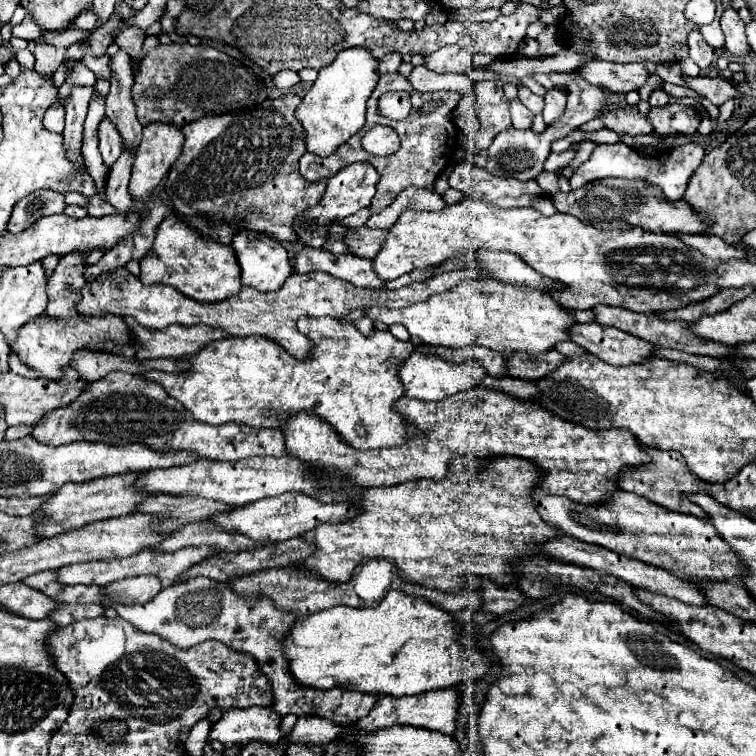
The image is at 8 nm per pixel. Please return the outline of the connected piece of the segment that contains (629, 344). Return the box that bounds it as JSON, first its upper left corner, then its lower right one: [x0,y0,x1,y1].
[568,321,654,365]

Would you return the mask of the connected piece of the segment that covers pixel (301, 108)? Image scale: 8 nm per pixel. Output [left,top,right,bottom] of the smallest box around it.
[298,47,378,157]

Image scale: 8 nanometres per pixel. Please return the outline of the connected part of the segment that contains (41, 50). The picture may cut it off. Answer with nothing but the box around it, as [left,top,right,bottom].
[34,43,66,75]

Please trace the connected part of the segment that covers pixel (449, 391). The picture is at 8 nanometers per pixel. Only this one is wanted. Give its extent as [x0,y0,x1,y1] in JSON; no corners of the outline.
[398,351,486,401]

